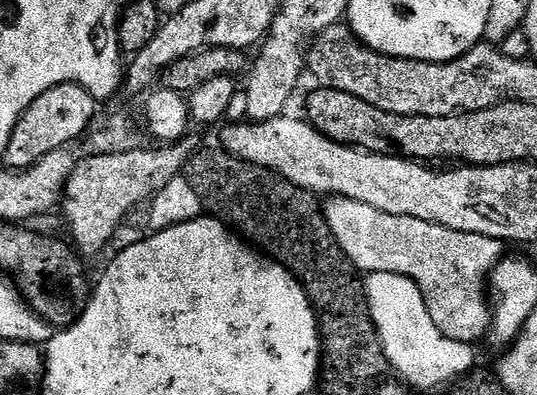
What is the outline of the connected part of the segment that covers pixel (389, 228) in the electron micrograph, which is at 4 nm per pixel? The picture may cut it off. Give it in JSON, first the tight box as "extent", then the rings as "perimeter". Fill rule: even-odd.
{"extent":[323,198,505,344],"perimeter":[[[329,198],[323,209],[337,245],[357,271],[394,273],[414,281],[426,301],[430,317],[434,317],[434,325],[438,325],[446,337],[475,344],[476,339],[483,340],[487,336],[492,313],[484,290],[488,276],[505,258],[503,239],[446,229],[430,221],[418,221],[418,217],[394,217],[353,199]]]}

